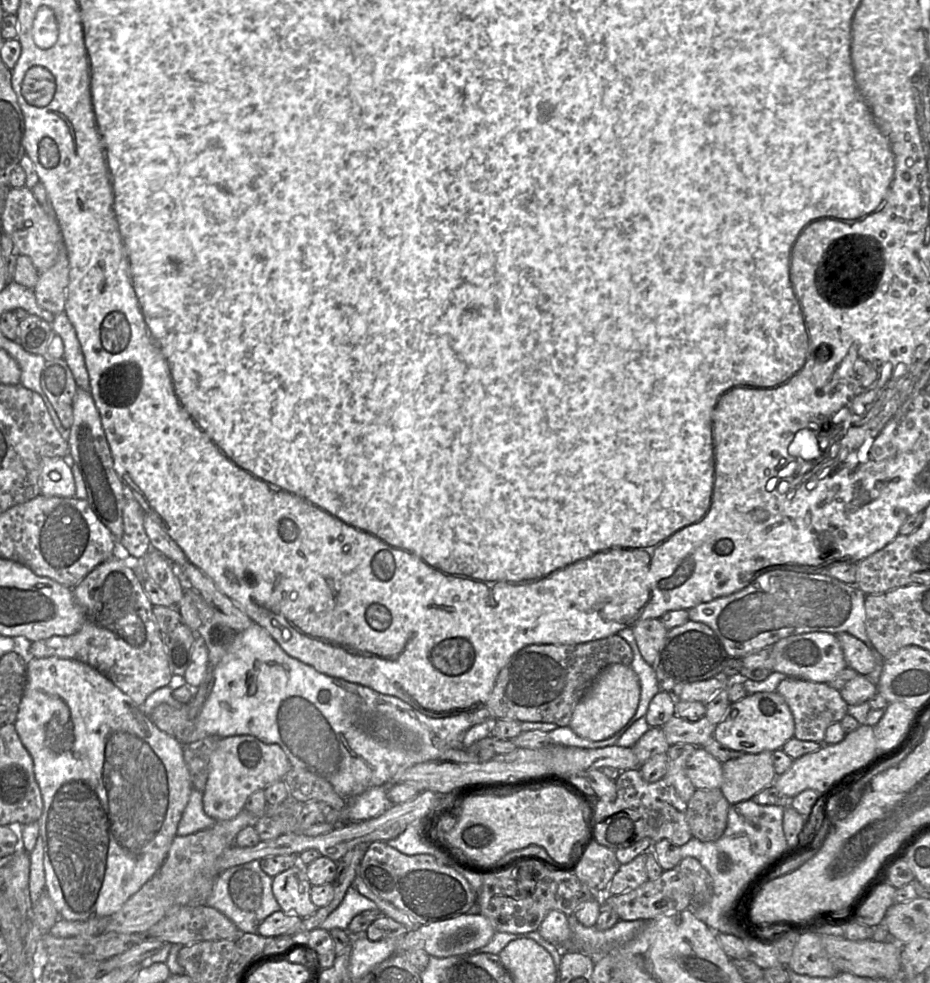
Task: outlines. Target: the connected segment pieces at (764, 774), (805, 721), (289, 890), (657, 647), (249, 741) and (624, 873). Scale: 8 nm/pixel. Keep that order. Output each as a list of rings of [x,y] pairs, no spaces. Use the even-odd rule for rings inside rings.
[[[772,753],[744,754],[722,764],[720,791],[730,805],[750,800],[764,788],[773,785],[776,773]]]
[[[786,677],[779,683],[776,692],[785,699],[793,715],[794,738],[802,741],[823,743],[826,729],[831,724],[840,722],[848,711],[848,704],[842,698],[840,691],[827,683]]]
[[[300,861],[273,877],[272,882],[272,891],[281,910],[287,914],[296,914],[302,919],[313,915],[318,909],[310,897],[311,887],[306,866]]]
[[[646,619],[631,628],[640,654],[652,666],[658,658],[668,630],[659,619]]]
[[[252,735],[220,738],[209,761],[209,775],[203,791],[203,809],[216,821],[229,820],[243,809],[248,797],[284,779],[291,769],[289,759],[278,744],[266,744]]]
[[[642,853],[631,862],[621,865],[608,886],[606,896],[617,896],[644,884],[648,880],[646,860],[647,853]]]

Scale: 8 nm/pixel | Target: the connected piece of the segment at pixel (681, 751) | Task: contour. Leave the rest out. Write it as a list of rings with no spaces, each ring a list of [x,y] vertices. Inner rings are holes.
[[[675,744],[666,752],[667,772],[663,778],[675,788],[678,796],[686,803],[696,791],[686,774],[687,760],[695,749],[691,744]]]

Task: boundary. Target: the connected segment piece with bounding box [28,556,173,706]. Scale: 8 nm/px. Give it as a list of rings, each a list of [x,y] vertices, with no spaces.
[[[113,556],[99,564],[75,585],[72,591],[77,604],[84,612],[82,626],[76,633],[69,636],[52,636],[32,642],[28,658],[58,657],[83,662],[104,674],[117,688],[140,706],[152,692],[168,686],[173,674],[152,613],[153,605],[143,589],[142,580],[124,560]]]

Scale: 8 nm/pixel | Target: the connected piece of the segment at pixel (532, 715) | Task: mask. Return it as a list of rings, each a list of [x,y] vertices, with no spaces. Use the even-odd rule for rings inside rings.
[[[615,634],[580,644],[532,644],[520,649],[499,672],[486,702],[495,720],[511,719],[520,722],[554,723],[569,726],[573,711],[597,675],[611,664],[630,666],[633,653],[629,644]]]

